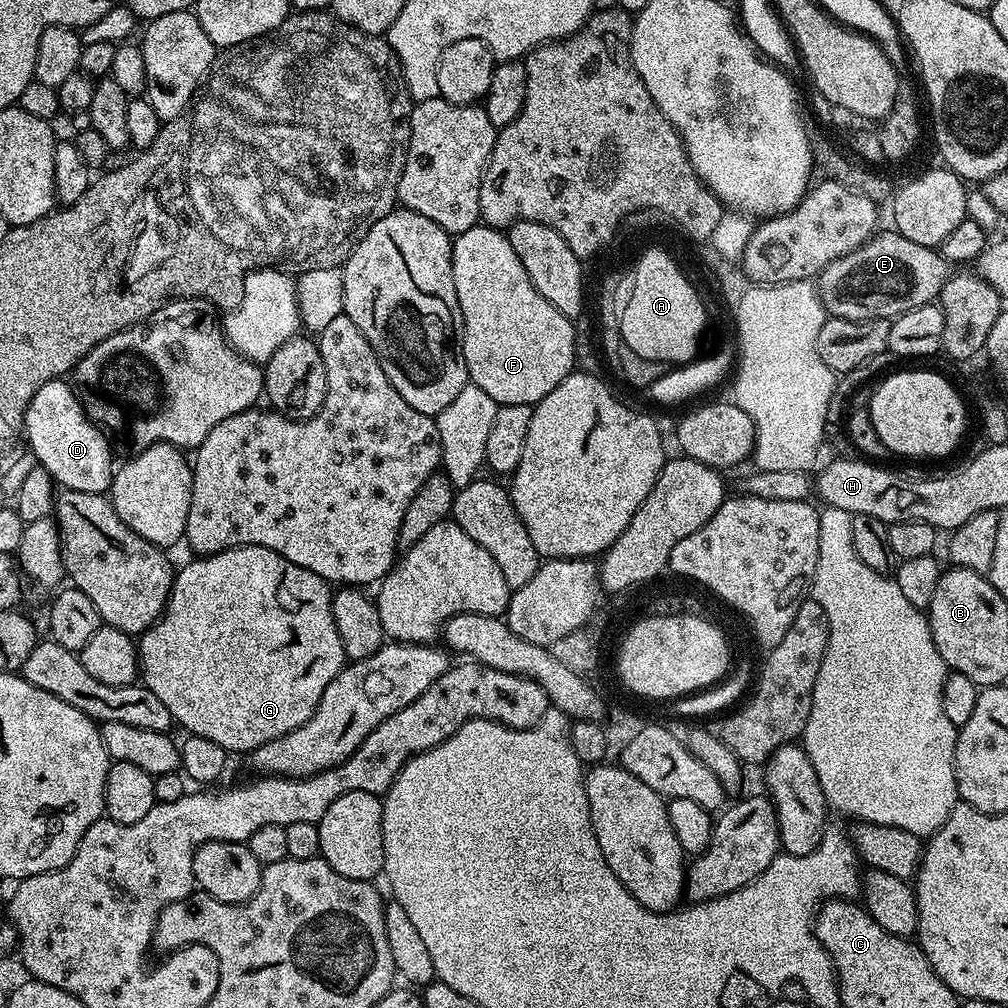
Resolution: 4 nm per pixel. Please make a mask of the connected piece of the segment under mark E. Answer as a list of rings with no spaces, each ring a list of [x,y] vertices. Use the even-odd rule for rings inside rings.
[[[898,231],[882,232],[858,246],[858,250],[830,262],[830,266],[820,272],[818,291],[829,317],[891,321],[939,297],[950,275],[948,261],[937,249],[918,246],[918,242],[902,238]]]

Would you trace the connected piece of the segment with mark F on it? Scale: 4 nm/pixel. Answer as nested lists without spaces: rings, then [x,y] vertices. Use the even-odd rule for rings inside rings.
[[[477,226],[459,233],[452,241],[452,273],[460,307],[464,357],[471,383],[490,394],[490,398],[500,406],[534,406],[572,375],[578,364],[573,321],[550,306],[542,294],[538,294],[534,282],[530,282],[530,274],[526,274],[526,266],[522,266],[518,254],[514,254],[514,246],[510,246],[507,235],[501,229]]]

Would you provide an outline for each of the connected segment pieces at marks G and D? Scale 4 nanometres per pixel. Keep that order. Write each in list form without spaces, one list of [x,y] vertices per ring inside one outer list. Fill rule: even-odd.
[[[238,545],[224,549],[212,555],[197,555],[184,569],[177,571],[172,578],[172,589],[168,595],[168,604],[160,619],[149,624],[139,633],[136,655],[140,661],[139,679],[144,687],[154,690],[158,698],[170,710],[173,721],[185,729],[185,733],[202,738],[210,738],[210,742],[218,742],[230,754],[244,752],[250,754],[258,746],[270,742],[274,738],[282,738],[290,734],[298,726],[302,726],[314,714],[326,686],[344,667],[346,657],[344,647],[338,638],[338,630],[334,626],[332,613],[333,589],[328,581],[318,574],[288,561],[282,554],[276,553],[262,545]]]
[[[67,379],[46,382],[46,386],[42,386],[34,398],[30,398],[30,406],[24,415],[23,435],[28,436],[35,463],[46,469],[61,489],[101,494],[111,489],[113,445],[109,437],[84,413],[84,407]]]

